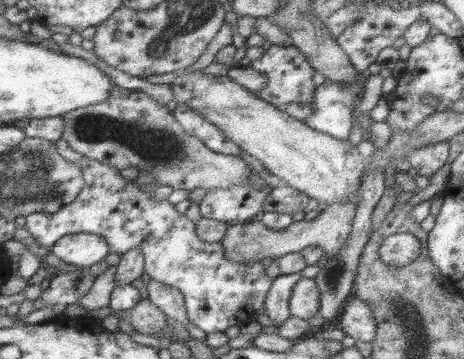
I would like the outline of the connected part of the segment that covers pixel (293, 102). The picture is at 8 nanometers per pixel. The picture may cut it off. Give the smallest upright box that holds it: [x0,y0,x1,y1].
[244,44,316,121]

